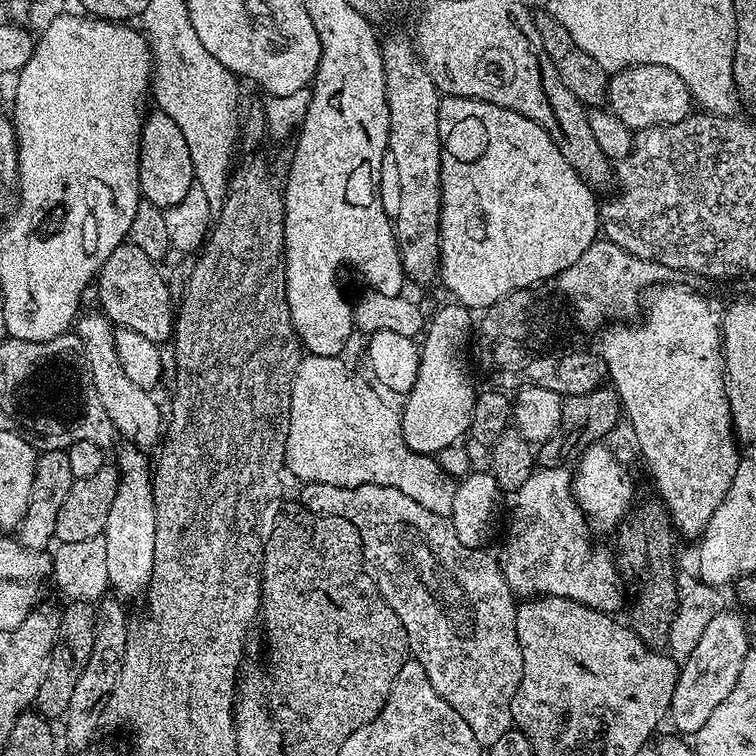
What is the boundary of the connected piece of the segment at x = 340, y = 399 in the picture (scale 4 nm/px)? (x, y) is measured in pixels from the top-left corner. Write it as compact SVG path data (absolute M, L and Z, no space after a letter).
M308 354L296 368L290 394L290 430L284 459L287 471L293 472L300 482L309 484L326 482L330 486L343 488L363 484L390 486L394 490L402 490L406 498L414 498L418 506L426 506L426 510L439 516L451 517L457 481L442 470L435 455L424 456L406 447L400 429L400 412L392 409L371 383L368 385L362 377L355 376L342 361L340 356Z

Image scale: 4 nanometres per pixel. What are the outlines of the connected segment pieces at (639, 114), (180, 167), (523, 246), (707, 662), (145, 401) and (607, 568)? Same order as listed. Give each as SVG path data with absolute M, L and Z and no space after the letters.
M634 64L611 73L606 104L610 111L631 130L653 128L659 124L682 122L693 115L694 101L686 82L674 70L657 64Z
M153 110L143 117L140 125L140 162L138 165L138 187L140 195L160 209L174 207L187 192L194 187L196 175L190 162L190 150L186 146L186 138L178 130L174 118L164 111Z
M444 96L438 110L438 134L440 135L440 267L438 280L452 291L451 299L455 303L462 304L469 310L477 310L476 308L487 310L493 304L503 300L505 296L511 296L516 289L531 289L532 284L538 283L539 280L549 279L548 281L551 281L559 276L561 272L574 266L574 262L578 262L578 258L582 258L582 254L586 254L588 247L598 239L598 233L601 231L600 209L598 199L596 200L595 194L592 193L595 191L578 175L574 166L570 166L570 162L566 162L566 158L562 158L562 150L558 150L558 146L550 138L550 134L546 134L546 130L542 130L542 126L538 126L530 118L509 108L494 106L481 100L471 100L465 96Z
M722 610L706 626L702 633L702 638L698 638L698 646L683 657L680 664L680 677L676 683L676 693L672 695L670 705L670 724L677 733L695 734L706 726L710 719L710 714L718 710L738 682L738 674L742 670L742 662L747 658L750 651L748 645L748 628L744 625L744 620L736 612Z
M85 311L75 321L74 335L78 337L84 347L84 359L87 360L88 368L92 371L92 381L96 387L98 398L106 410L108 421L112 423L113 429L119 435L121 432L126 439L133 440L136 443L133 445L137 449L149 450L148 448L152 447L155 449L162 440L160 408L148 397L149 393L145 389L130 382L130 378L126 378L126 370L122 370L122 364L118 362L118 352L114 346L114 325L103 311L95 311L88 313Z
M567 467L533 471L517 492L511 493L512 513L504 536L500 569L510 590L520 598L557 596L616 614L624 604L616 564L600 548L588 545L585 513L574 499L574 476Z

